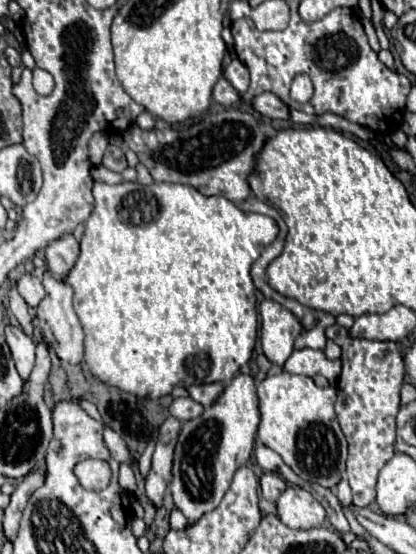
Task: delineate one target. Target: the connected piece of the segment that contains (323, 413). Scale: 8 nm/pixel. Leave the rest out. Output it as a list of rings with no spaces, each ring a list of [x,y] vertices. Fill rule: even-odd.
[[[286,370],[268,374],[256,388],[260,404],[258,438],[264,446],[278,452],[282,460],[306,482],[336,488],[344,478],[348,444],[334,414],[336,388],[318,388],[312,378]]]

